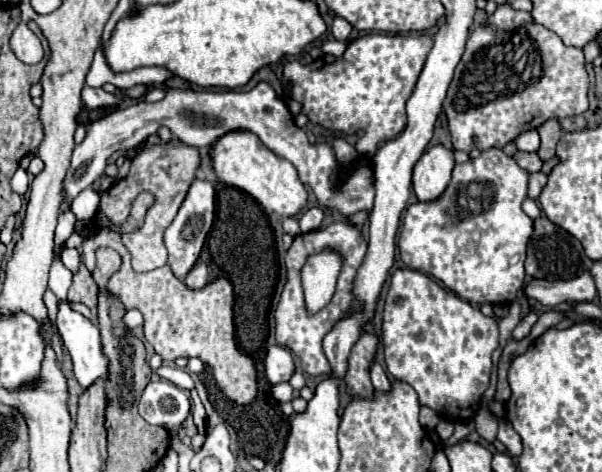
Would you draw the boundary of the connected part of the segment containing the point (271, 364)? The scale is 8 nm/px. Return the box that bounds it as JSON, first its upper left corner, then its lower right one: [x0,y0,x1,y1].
[264,345,296,385]

